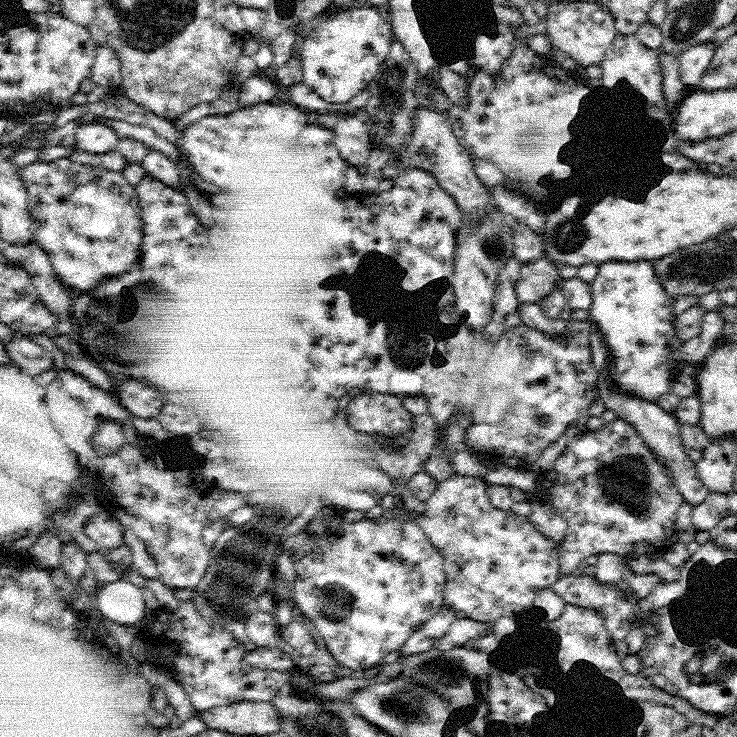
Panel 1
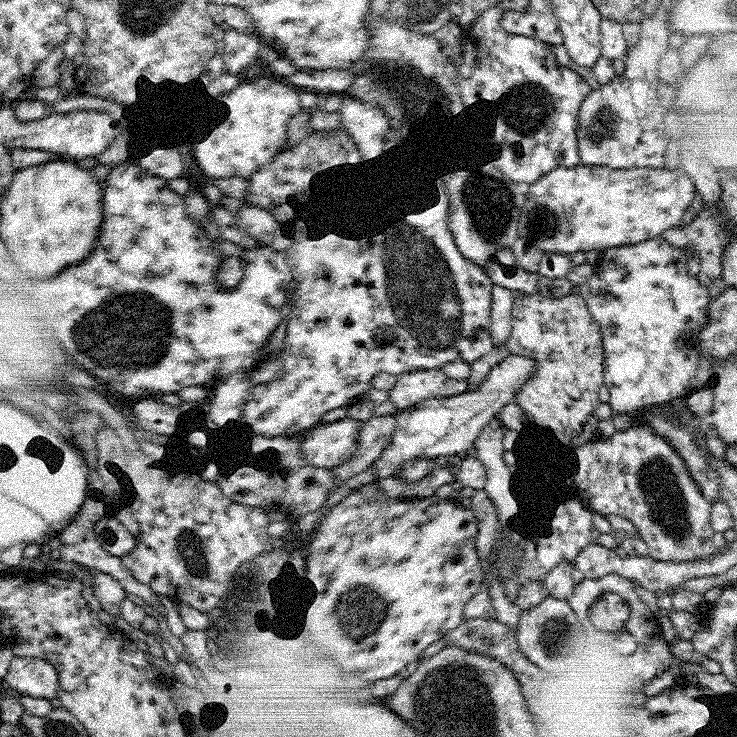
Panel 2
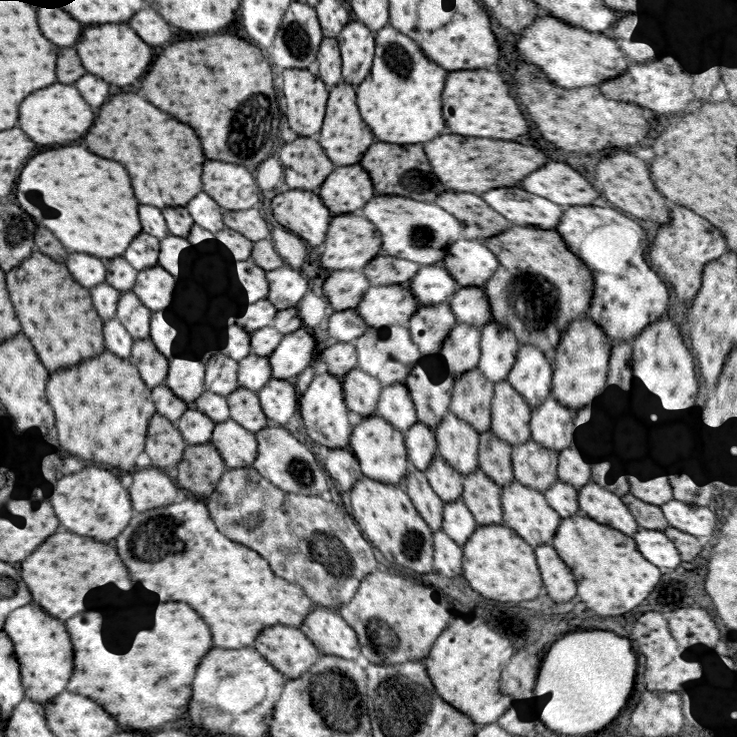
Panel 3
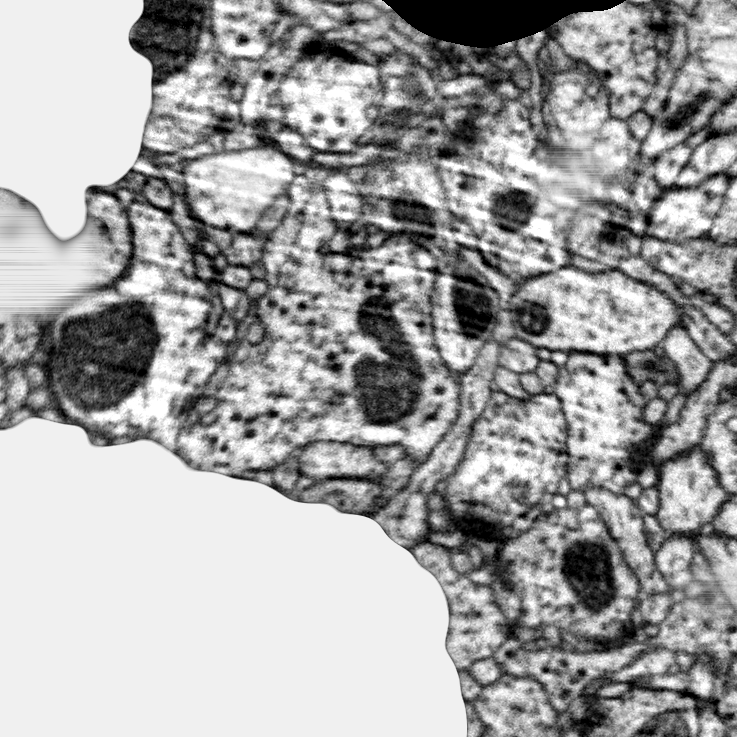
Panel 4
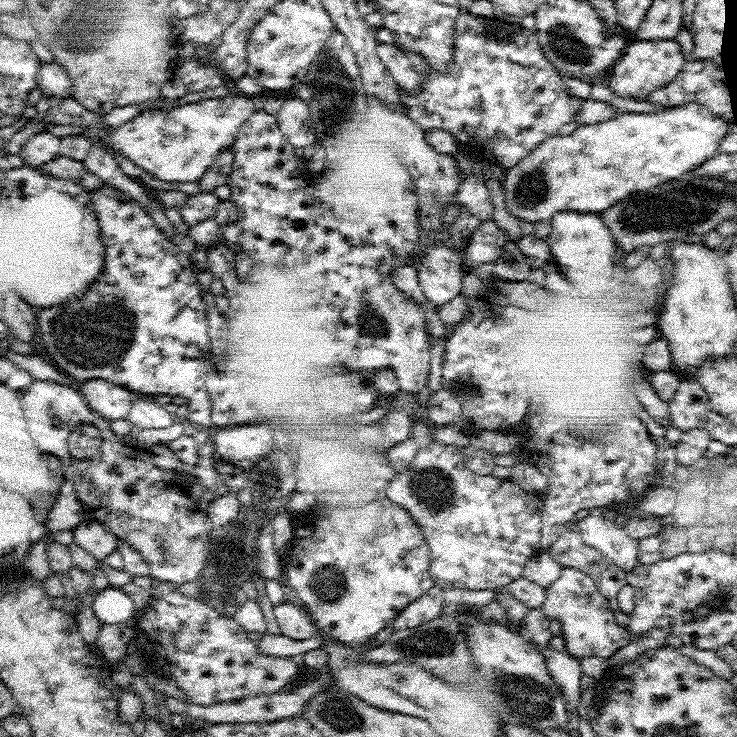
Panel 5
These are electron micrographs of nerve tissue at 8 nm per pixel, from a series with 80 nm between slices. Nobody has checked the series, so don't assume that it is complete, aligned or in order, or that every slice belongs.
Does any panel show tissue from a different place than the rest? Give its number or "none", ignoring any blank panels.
3

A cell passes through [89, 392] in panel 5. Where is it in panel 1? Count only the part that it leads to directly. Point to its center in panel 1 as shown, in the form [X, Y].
[142, 401]

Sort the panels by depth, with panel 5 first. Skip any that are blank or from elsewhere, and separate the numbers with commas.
5, 1, 4, 2

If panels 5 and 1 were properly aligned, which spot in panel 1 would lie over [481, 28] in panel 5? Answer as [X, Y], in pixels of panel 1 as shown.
[545, 68]

